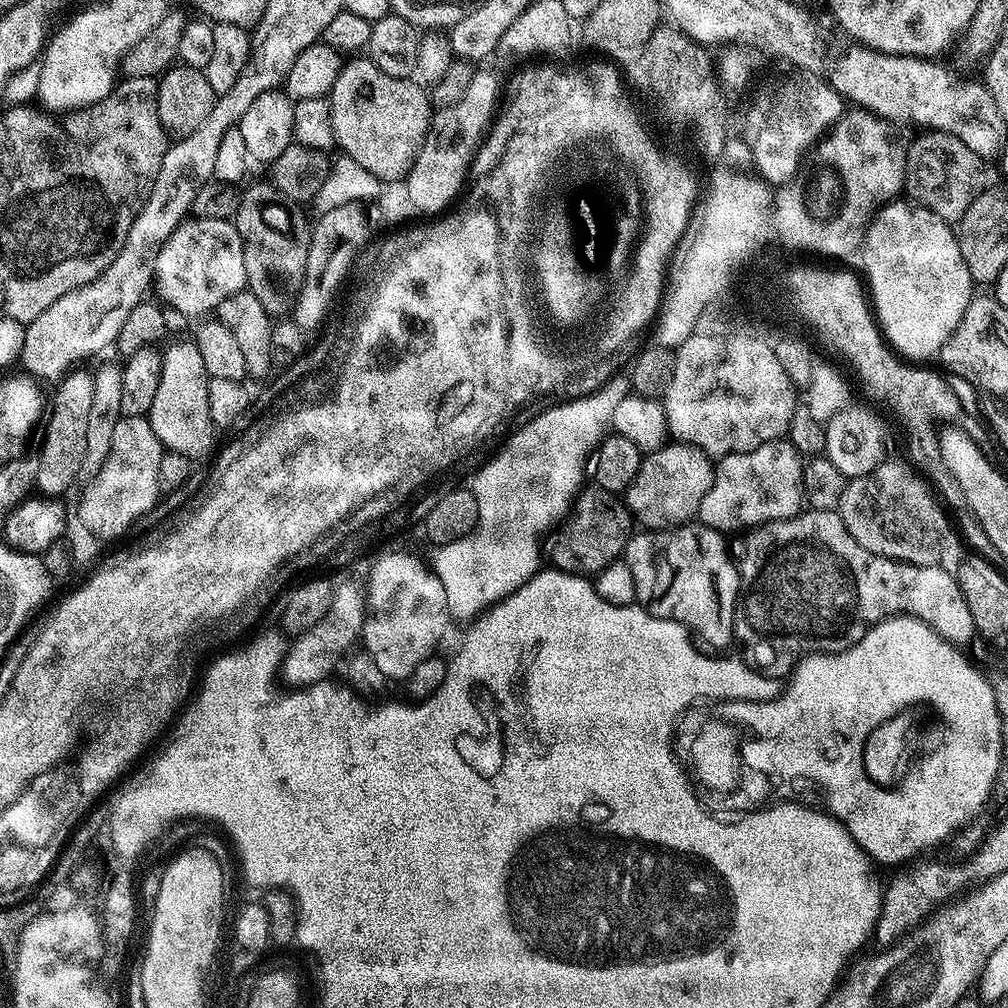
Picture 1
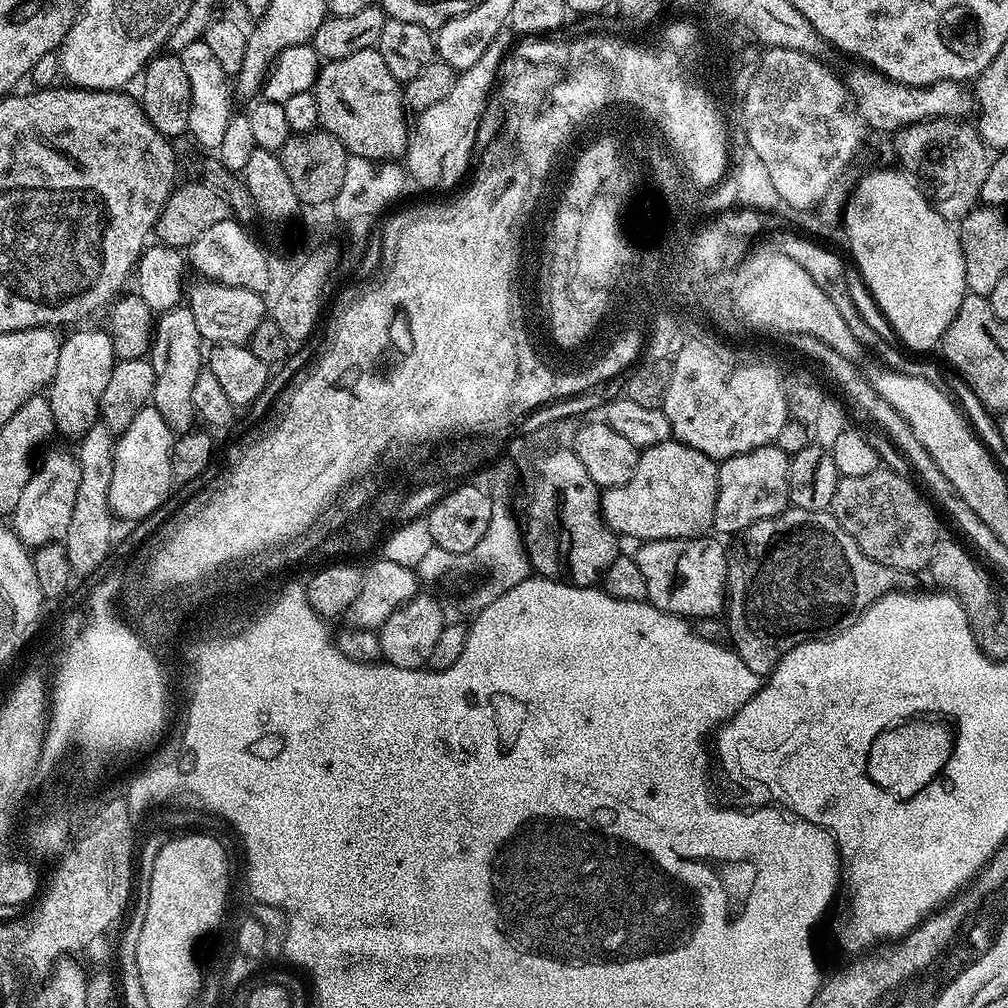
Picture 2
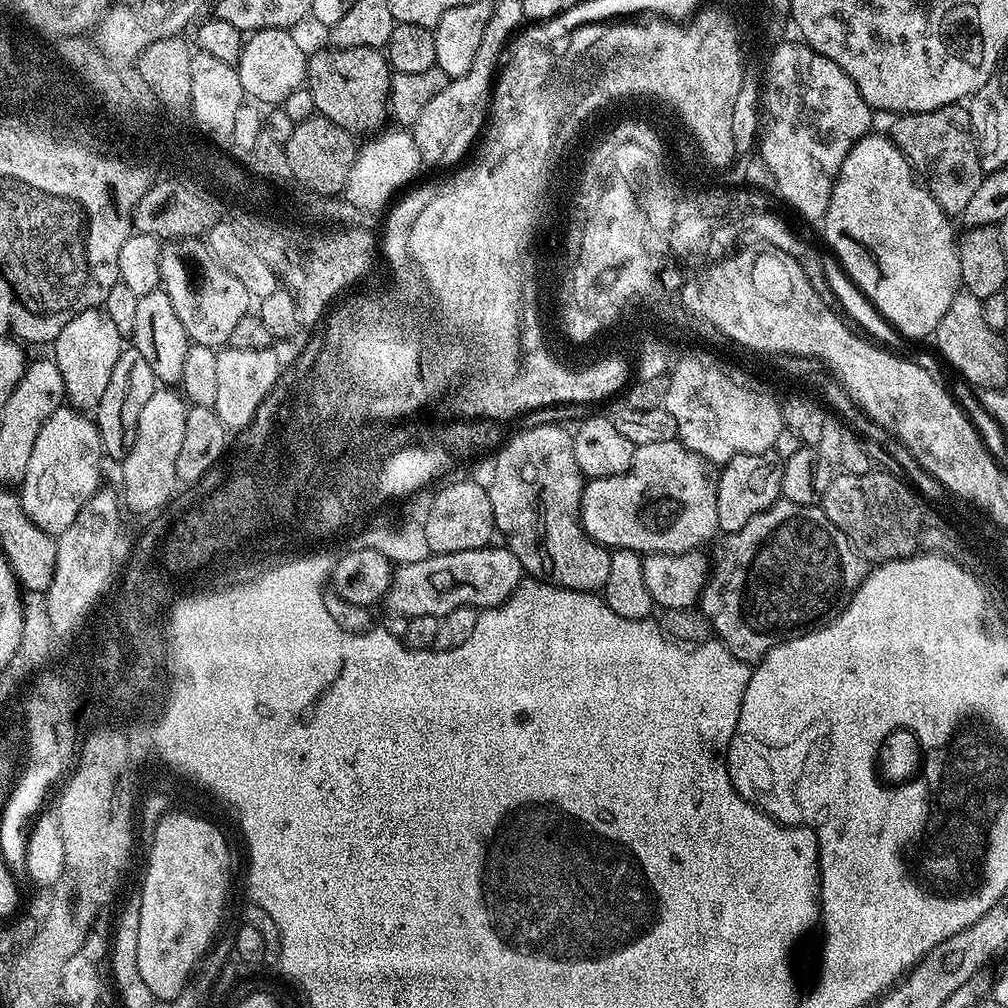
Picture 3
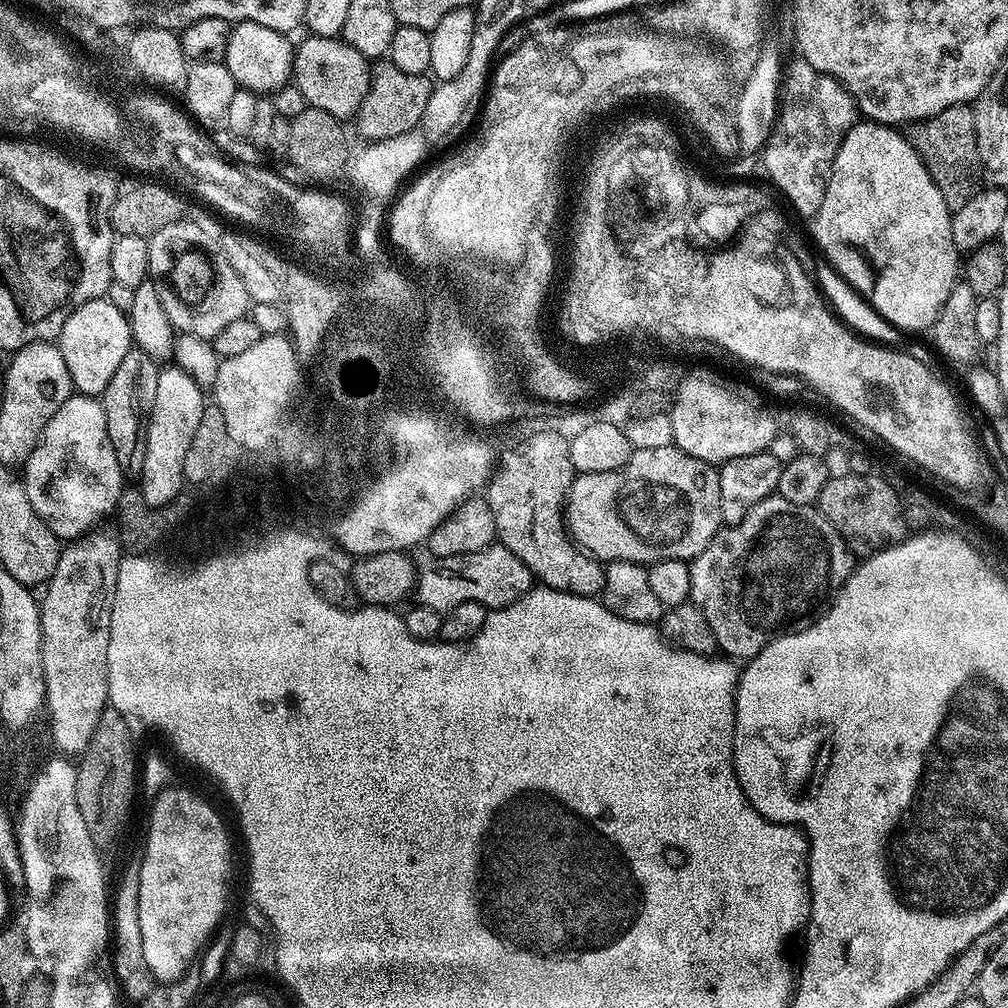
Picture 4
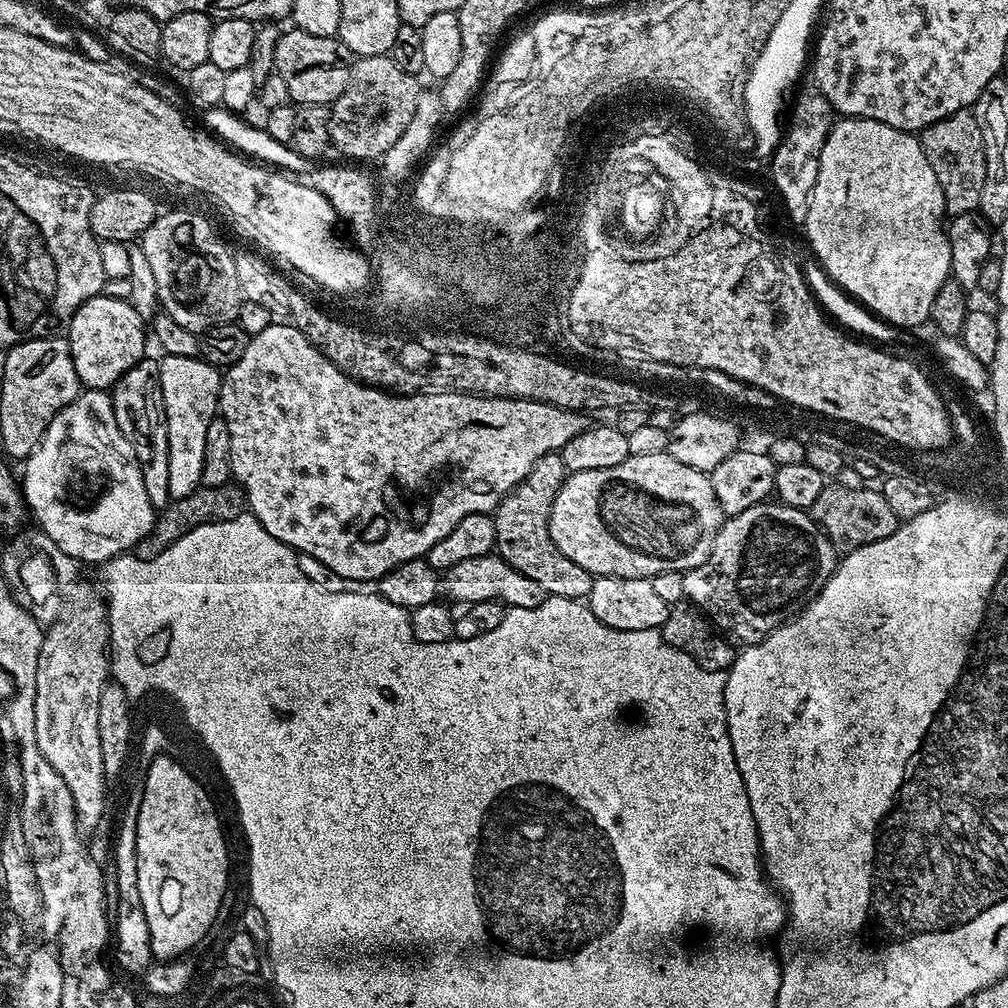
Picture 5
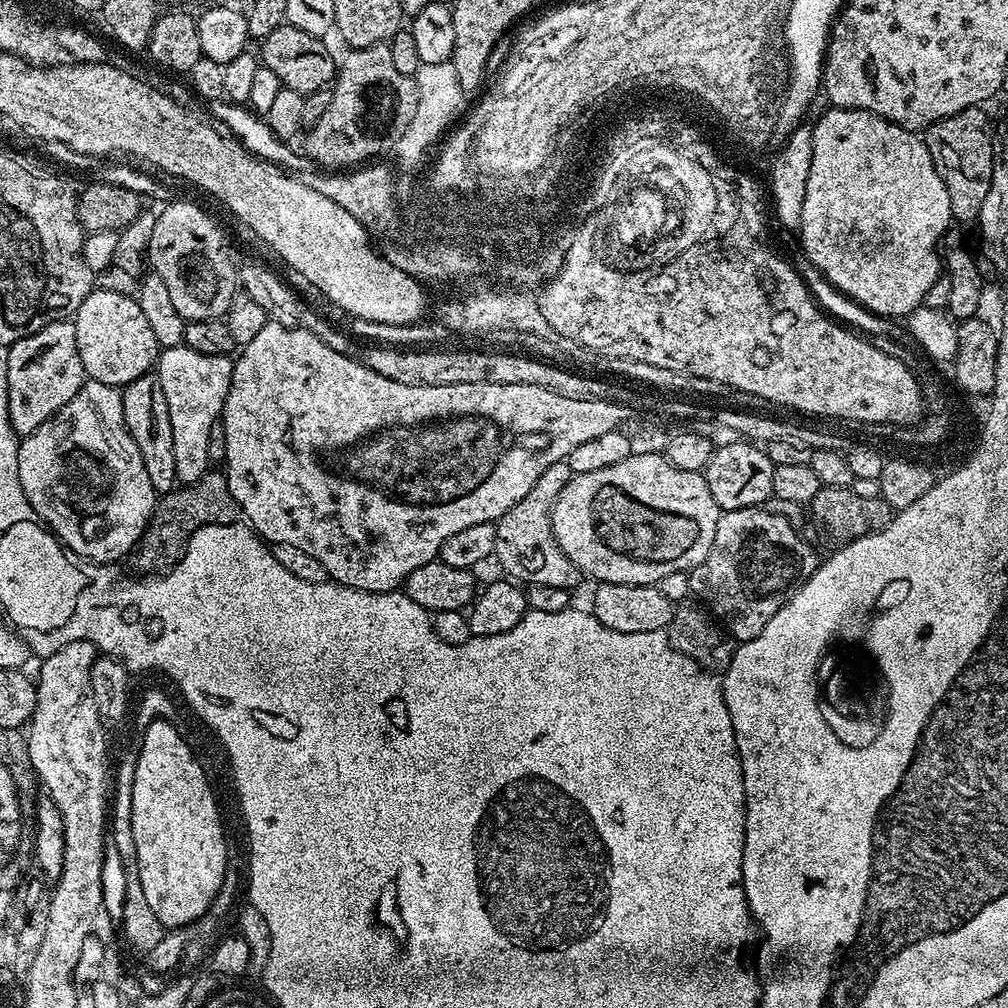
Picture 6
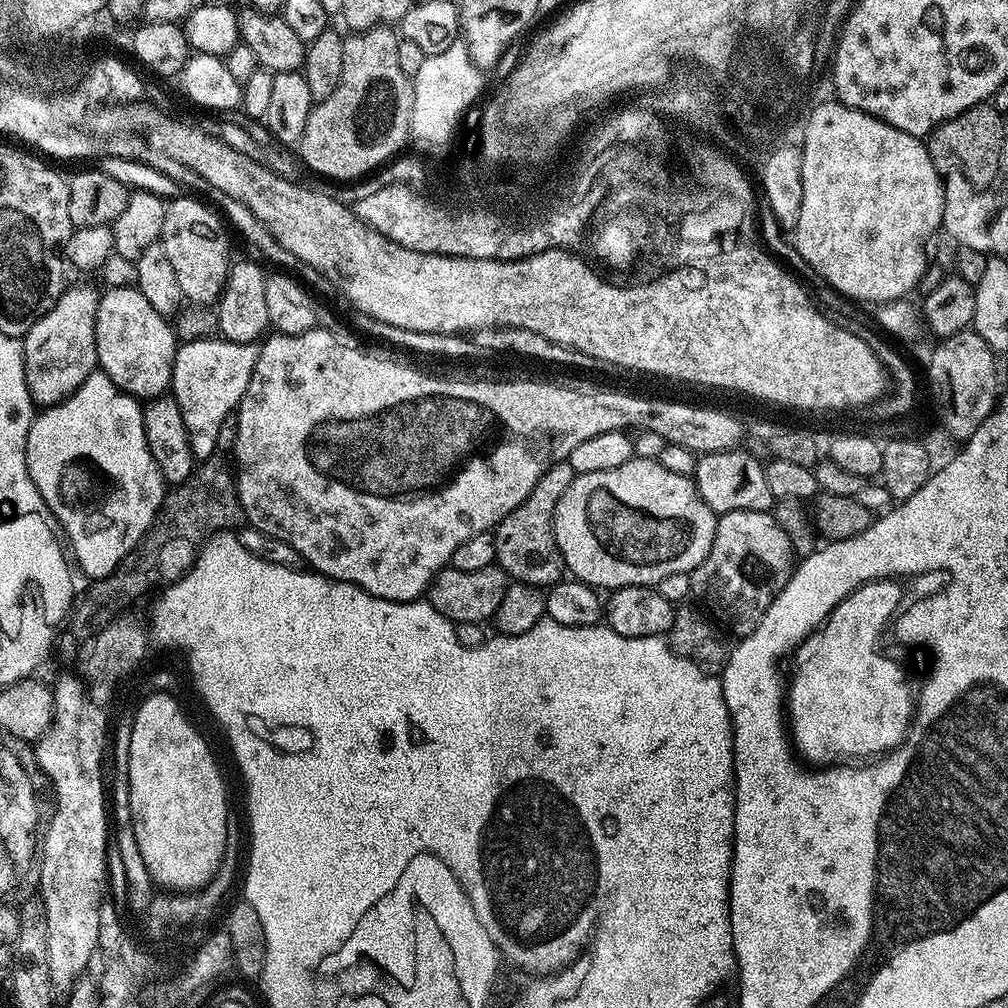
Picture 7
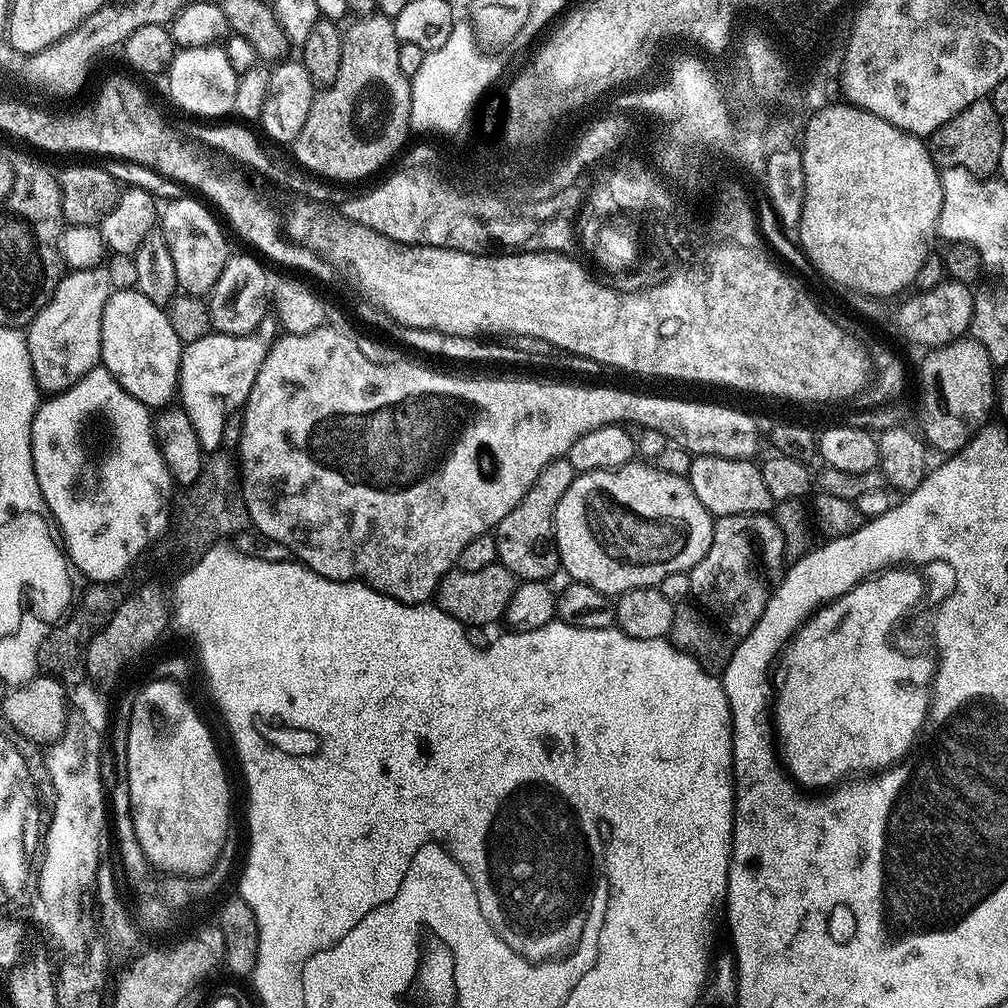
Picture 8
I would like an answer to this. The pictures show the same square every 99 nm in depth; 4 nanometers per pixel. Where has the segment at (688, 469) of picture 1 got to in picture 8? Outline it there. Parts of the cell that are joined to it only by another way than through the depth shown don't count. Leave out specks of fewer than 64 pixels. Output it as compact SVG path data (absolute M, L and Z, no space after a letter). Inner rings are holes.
M633 462L624 464L621 468L582 472L577 475L574 482L570 482L570 490L566 490L566 494L562 494L562 502L558 502L556 507L556 553L560 556L560 568L563 571L568 571L572 575L569 577L575 583L590 586L601 592L603 596L618 598L624 592L629 592L635 588L658 586L662 582L662 578L666 578L666 574L691 573L692 567L698 562L702 562L706 550L710 550L713 523L712 513L706 510L706 506L702 506L702 502L698 502L698 494L694 494L694 490L685 477L666 474L648 462Z

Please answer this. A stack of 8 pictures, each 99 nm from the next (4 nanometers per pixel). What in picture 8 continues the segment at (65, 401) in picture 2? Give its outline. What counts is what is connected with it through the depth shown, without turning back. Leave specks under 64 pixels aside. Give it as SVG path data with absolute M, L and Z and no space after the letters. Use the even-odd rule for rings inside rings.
M135 288L115 290L108 297L106 310L102 310L102 346L100 347L100 364L120 383L126 394L142 402L149 410L164 410L177 399L180 386L180 359L184 353L174 326L170 326L167 311L161 305L150 302L146 294Z

